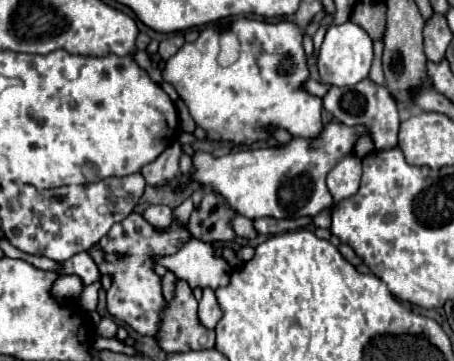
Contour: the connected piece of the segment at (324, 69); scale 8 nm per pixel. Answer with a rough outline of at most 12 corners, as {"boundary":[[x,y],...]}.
{"boundary":[[353,21],[331,25],[321,83],[355,85],[369,75],[373,41]]}

